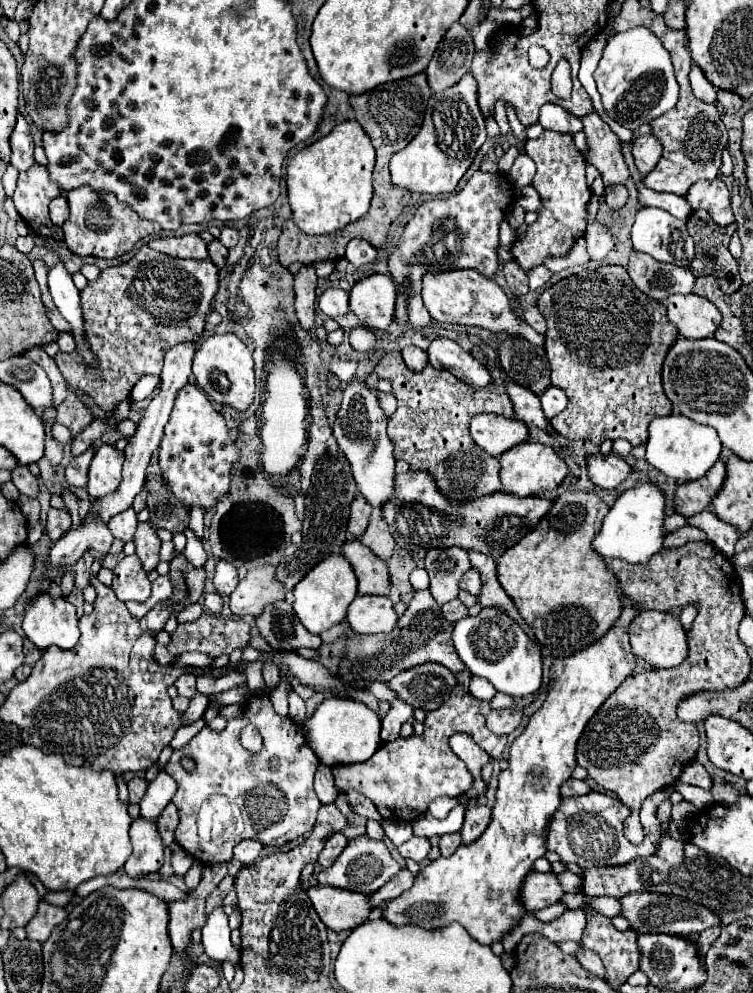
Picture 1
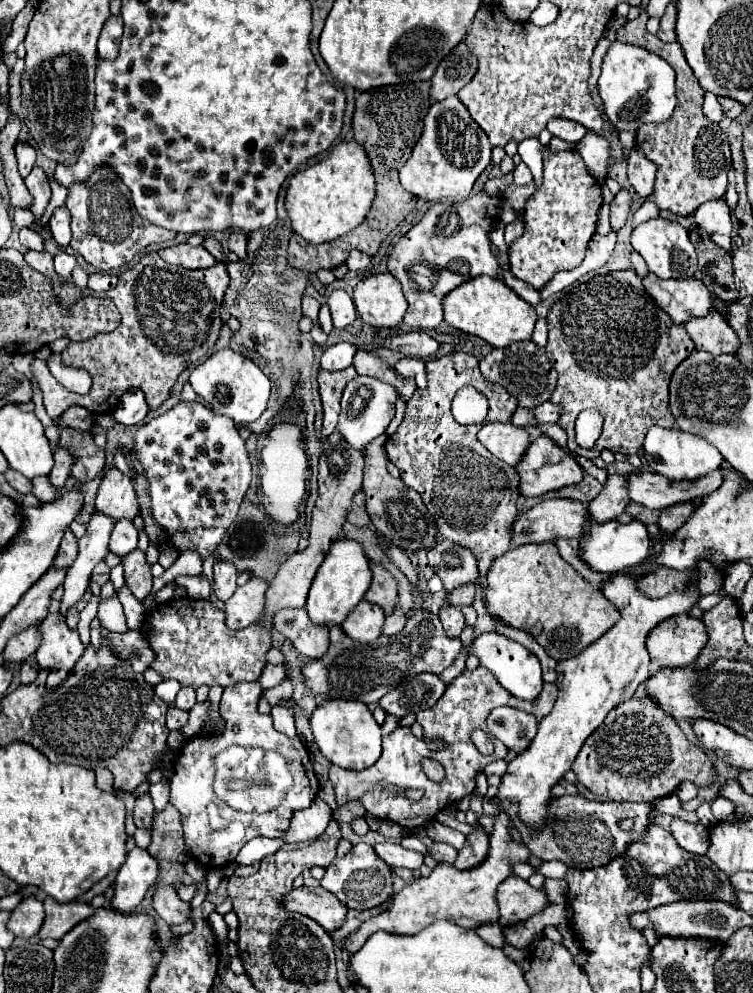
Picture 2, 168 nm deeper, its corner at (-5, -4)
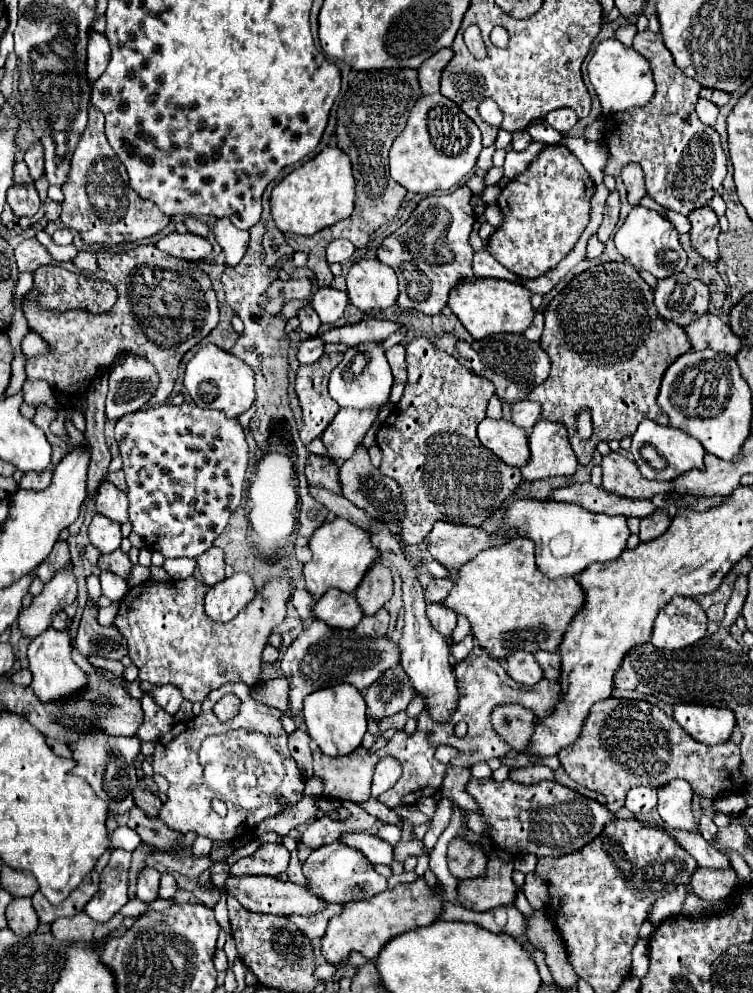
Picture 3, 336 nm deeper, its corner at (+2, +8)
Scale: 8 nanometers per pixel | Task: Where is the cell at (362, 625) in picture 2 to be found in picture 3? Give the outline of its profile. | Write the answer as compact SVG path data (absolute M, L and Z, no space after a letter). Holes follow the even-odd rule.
M328 589L312 607L314 619L320 619L336 629L354 629L362 615L354 595L342 593L340 589Z

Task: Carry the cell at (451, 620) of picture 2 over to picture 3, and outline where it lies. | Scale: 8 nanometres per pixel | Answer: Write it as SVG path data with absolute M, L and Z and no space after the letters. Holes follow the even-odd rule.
M432 603L426 607L426 615L430 619L430 625L438 629L438 633L442 633L444 637L450 637L450 633L456 627L456 613L452 613L440 603Z

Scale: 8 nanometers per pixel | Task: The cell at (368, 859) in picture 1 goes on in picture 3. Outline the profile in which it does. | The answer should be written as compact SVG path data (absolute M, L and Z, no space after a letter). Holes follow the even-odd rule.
M338 841L324 845L320 849L314 849L310 857L304 861L302 871L306 877L308 891L326 903L346 903L356 899L368 899L388 889L388 881L372 869L372 863L360 851Z

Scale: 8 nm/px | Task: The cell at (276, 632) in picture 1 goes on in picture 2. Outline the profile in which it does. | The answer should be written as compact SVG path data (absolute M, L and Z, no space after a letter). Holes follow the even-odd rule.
M303 607L281 609L273 617L273 629L279 631L285 639L289 639L299 653L311 659L319 659L323 657L323 653L327 653L329 627L313 625Z

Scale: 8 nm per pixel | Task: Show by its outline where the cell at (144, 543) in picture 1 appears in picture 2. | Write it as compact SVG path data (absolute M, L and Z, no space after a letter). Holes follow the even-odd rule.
M139 547L131 553L127 553L127 557L123 557L123 567L125 567L125 583L129 585L129 589L133 591L133 595L143 601L145 595L149 595L151 591L151 563L147 561L145 551L141 551Z

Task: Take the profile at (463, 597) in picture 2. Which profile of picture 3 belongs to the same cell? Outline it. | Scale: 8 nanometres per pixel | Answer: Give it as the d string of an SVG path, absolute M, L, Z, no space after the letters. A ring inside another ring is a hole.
M418 565L414 571L416 571L416 577L424 589L426 603L442 603L448 597L450 589L452 589L452 579L434 579L428 573L426 565Z

